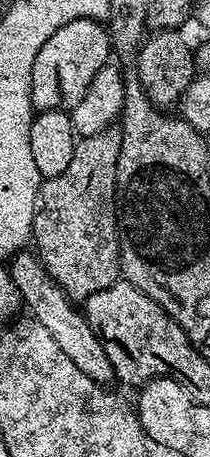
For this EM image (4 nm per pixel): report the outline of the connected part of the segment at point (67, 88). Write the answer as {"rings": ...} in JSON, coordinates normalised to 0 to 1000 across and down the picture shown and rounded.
{"rings":[[[376,39],[333,44],[333,53],[295,53],[219,96],[181,114],[162,131],[162,149],[143,166],[143,210],[152,230],[176,243],[276,241],[338,245],[410,210],[410,193],[429,193],[429,175],[467,166],[490,144],[519,142],[538,116],[533,79],[519,59],[452,39]]]}

